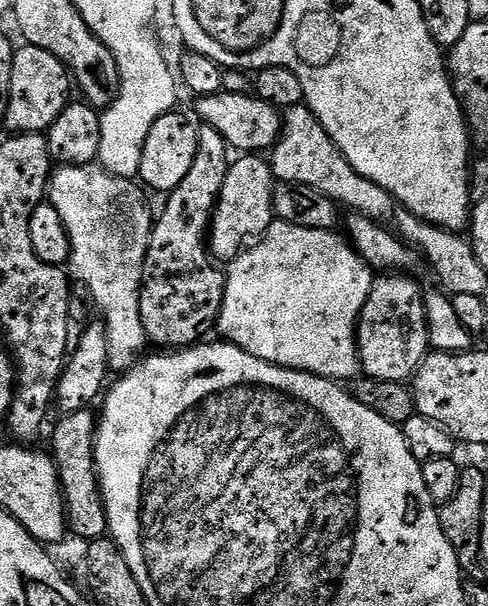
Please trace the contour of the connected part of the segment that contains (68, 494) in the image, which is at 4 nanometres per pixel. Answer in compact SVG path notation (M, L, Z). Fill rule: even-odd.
M86 408L61 416L52 431L52 449L50 448L66 504L67 528L72 535L86 539L85 541L103 538L109 530L106 507L103 505L97 472L94 469L96 415L92 412L93 410Z

